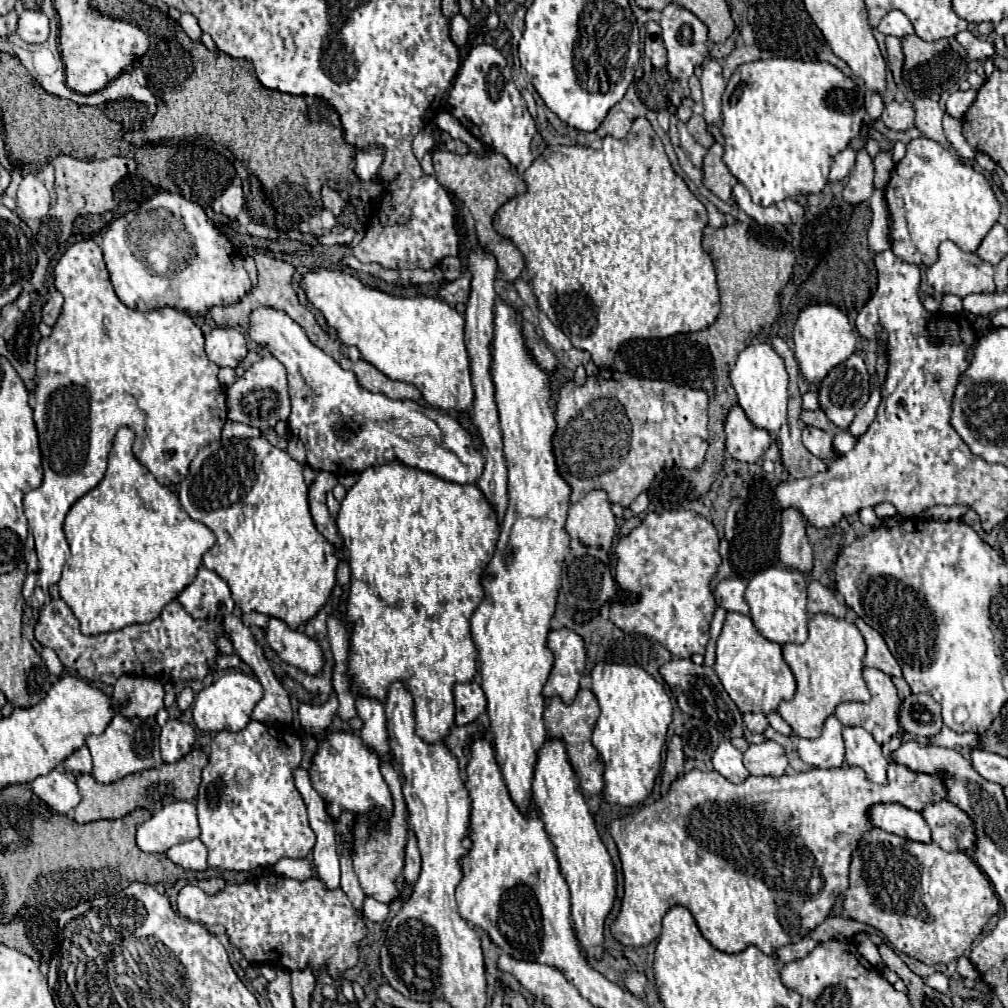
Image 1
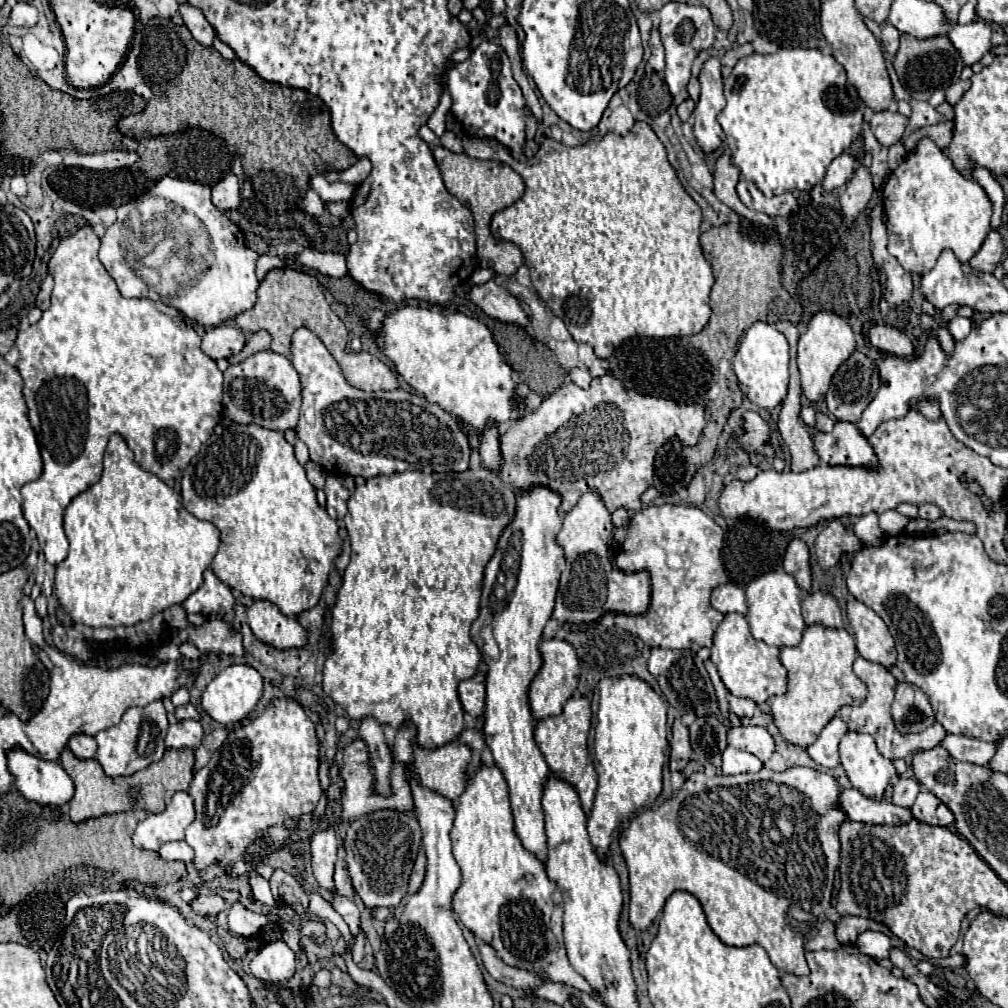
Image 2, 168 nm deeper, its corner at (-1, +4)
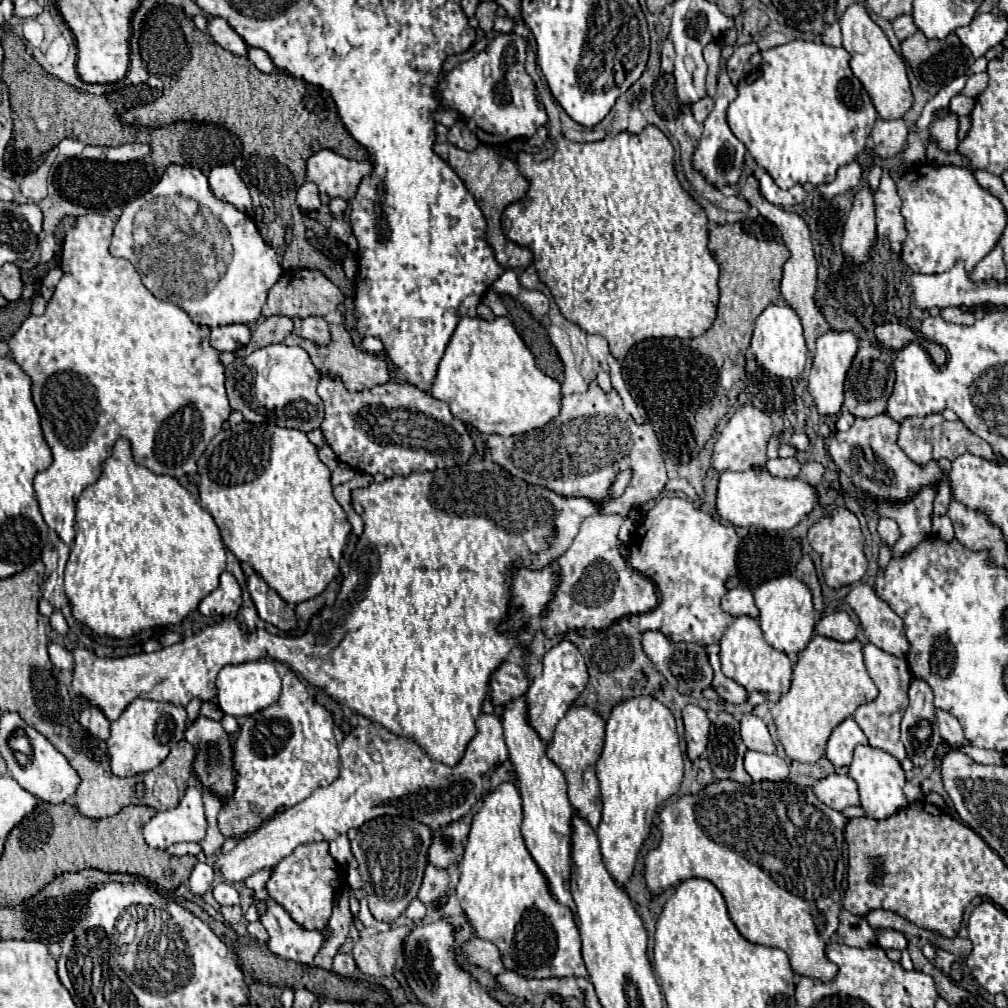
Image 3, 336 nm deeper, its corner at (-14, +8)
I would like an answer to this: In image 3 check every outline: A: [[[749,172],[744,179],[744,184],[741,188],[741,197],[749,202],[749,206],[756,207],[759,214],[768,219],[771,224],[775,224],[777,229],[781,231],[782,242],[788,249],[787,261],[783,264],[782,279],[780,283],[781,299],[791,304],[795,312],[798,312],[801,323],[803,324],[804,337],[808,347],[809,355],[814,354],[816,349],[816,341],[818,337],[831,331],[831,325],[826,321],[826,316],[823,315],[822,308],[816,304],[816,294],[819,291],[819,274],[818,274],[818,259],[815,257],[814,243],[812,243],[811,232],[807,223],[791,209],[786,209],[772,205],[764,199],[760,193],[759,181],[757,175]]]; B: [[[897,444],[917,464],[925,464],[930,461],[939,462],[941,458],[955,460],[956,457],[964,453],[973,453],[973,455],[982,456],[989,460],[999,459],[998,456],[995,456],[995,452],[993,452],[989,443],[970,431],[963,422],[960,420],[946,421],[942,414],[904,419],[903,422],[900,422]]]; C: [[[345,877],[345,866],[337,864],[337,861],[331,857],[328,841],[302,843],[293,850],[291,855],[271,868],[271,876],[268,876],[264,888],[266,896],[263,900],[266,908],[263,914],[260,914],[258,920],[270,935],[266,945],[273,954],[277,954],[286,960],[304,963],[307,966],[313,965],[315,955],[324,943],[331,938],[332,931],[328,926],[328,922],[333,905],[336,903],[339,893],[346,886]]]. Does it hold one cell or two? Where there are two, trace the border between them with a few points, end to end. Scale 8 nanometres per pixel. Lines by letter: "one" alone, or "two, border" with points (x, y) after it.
A: one
B: one
C: two, border (265, 896), (276, 901), (297, 924), (306, 930), (327, 926)

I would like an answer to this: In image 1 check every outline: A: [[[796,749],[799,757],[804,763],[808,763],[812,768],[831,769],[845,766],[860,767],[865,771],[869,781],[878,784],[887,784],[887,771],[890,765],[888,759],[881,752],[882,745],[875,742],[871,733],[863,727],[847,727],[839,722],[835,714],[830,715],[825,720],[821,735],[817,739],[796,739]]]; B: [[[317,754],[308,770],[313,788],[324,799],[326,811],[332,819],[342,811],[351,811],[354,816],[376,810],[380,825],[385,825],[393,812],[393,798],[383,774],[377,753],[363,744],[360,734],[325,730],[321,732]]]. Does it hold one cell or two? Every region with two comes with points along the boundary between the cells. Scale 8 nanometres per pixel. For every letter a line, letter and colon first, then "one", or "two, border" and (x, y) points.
A: two, border (844, 726), (841, 730), (841, 735), (845, 765)
B: one

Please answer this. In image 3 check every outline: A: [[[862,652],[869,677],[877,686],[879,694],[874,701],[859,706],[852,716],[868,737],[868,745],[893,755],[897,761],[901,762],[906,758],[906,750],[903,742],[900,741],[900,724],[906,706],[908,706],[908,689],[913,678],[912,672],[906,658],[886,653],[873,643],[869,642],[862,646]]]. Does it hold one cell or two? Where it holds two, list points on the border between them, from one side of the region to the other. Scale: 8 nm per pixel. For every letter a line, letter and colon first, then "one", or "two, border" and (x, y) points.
A: one

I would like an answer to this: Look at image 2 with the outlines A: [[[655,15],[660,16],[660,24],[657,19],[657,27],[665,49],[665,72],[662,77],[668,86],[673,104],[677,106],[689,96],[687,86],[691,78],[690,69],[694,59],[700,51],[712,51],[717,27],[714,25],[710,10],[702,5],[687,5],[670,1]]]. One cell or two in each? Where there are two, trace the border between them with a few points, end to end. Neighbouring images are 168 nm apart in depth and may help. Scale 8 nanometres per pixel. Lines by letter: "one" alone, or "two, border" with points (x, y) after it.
A: one

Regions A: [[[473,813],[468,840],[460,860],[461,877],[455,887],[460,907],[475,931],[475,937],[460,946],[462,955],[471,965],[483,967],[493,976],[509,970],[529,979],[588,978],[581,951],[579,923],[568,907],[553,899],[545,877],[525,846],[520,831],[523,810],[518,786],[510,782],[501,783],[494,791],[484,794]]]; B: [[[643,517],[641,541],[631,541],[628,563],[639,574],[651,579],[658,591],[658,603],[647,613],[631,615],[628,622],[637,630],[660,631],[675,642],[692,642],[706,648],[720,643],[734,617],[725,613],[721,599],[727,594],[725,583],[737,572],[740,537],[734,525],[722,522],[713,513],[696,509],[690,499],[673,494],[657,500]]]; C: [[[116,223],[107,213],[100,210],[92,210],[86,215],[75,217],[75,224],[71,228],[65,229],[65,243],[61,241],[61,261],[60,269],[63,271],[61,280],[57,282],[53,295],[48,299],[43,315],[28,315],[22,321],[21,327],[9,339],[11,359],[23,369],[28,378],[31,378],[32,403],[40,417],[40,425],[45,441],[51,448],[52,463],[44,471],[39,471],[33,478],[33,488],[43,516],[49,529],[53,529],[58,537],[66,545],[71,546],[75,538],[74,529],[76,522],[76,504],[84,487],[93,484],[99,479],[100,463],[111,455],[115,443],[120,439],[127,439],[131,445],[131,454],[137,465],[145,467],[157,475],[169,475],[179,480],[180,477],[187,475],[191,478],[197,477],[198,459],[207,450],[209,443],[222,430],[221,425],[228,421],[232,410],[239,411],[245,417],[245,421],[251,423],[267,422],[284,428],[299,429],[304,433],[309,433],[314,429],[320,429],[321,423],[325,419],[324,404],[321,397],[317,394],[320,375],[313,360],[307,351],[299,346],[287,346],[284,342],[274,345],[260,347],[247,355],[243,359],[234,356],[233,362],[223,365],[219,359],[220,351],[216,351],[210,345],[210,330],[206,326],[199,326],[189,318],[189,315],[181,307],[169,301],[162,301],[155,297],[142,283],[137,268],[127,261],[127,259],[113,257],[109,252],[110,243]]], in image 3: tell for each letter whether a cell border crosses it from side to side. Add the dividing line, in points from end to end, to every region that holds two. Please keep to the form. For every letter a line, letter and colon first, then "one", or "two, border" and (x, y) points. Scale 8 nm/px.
A: two, border (475, 936), (489, 940), (496, 947), (499, 958), (506, 969)
B: one
C: two, border (224, 365), (224, 388), (228, 403), (232, 409)

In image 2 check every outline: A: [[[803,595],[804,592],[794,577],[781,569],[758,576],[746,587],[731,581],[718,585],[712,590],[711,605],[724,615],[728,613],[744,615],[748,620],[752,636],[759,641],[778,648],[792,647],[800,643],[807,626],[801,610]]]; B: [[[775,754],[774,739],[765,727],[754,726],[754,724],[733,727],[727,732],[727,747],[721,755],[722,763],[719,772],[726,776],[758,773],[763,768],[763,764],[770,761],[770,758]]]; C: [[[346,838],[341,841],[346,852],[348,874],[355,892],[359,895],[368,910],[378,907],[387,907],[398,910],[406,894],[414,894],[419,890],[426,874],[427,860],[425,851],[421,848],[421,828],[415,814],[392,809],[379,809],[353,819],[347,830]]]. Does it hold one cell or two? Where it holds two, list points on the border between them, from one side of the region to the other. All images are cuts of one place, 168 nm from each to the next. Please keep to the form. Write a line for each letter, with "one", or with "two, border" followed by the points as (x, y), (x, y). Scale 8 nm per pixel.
A: two, border (745, 587), (744, 594), (747, 605), (745, 615)
B: two, border (727, 745), (730, 744), (738, 749), (745, 750), (755, 755), (763, 763)
C: two, border (421, 848), (417, 851), (413, 860), (406, 886), (407, 893)

